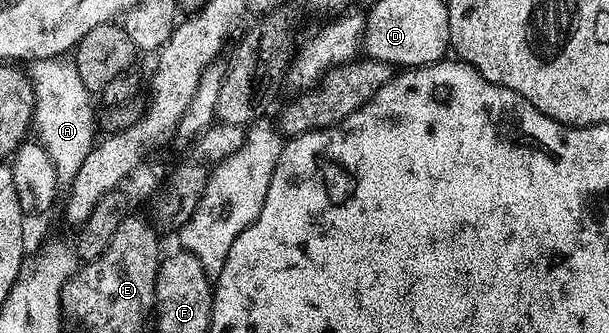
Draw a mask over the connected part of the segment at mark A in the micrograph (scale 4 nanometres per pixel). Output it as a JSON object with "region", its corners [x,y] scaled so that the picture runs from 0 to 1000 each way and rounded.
{"region":[[[62,177],[54,186],[53,375],[62,402],[61,420],[79,453],[89,483],[97,547],[115,550],[131,514],[131,495],[158,432],[154,411],[154,327],[148,318],[149,270],[135,243],[128,201],[120,180]]]}

